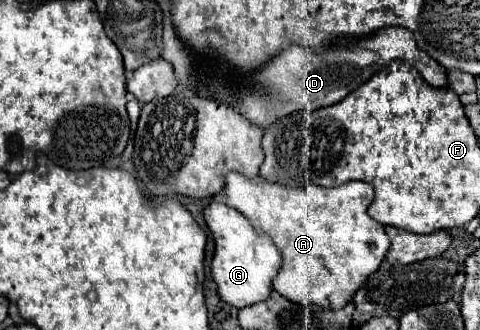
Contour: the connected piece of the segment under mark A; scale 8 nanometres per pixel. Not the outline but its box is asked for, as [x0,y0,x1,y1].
[222,170,390,308]

